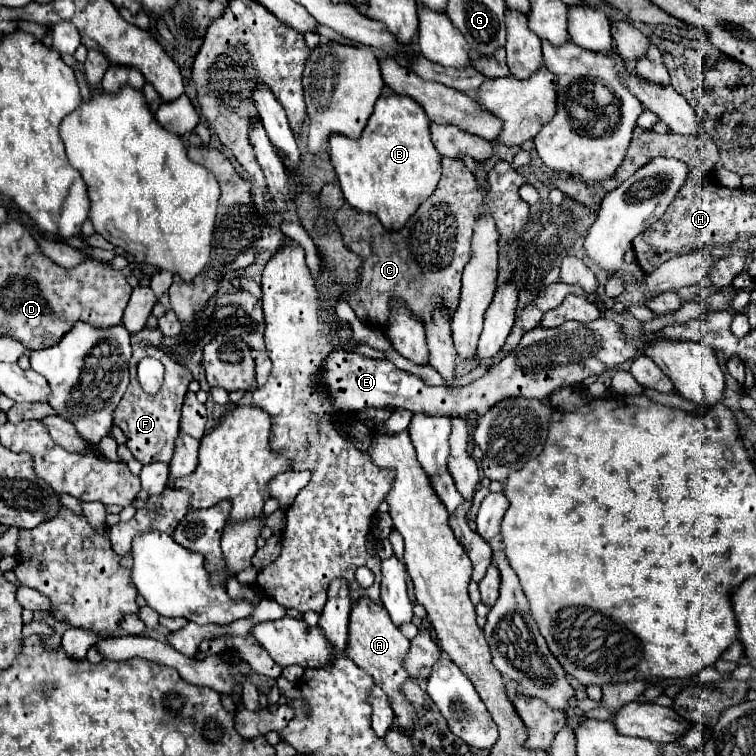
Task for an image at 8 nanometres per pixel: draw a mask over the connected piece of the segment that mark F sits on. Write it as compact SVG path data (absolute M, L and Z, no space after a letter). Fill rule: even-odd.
M142 329L138 335L132 335L134 353L132 353L132 361L130 361L130 385L128 385L128 391L122 397L120 405L114 411L114 425L118 425L124 431L126 447L132 451L132 455L142 465L150 465L150 463L156 463L156 461L170 463L170 459L174 455L174 439L180 433L180 407L184 403L184 395L186 395L188 383L192 379L192 373L184 365L170 359L170 355L166 355L156 341L162 341L162 333L158 329L154 329L154 331ZM142 341L148 341L150 347L142 347ZM146 355L160 359L164 363L164 367L166 367L164 387L156 395L144 393L140 389L140 383L136 381L134 359L142 359Z

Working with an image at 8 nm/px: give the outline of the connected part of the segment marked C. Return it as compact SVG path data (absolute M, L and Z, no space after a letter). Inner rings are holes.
M442 159L442 179L436 191L418 207L410 221L396 233L386 233L382 225L370 213L360 213L352 209L338 185L324 185L318 201L322 211L330 211L334 227L340 231L344 245L356 253L362 261L358 273L358 285L354 295L344 299L354 309L360 321L386 329L390 317L390 303L394 299L404 301L404 305L418 317L424 325L430 323L432 313L440 307L442 313L452 319L458 309L460 299L460 277L462 269L470 261L470 243L474 235L474 223L482 215L490 215L496 221L500 233L500 259L498 271L510 265L508 247L514 239L520 239L522 229L532 219L528 203L518 195L518 189L526 185L526 177L518 173L508 161L496 161L494 169L486 177L488 189L478 185L478 179L466 169L460 159ZM436 299L440 301L436 303Z

